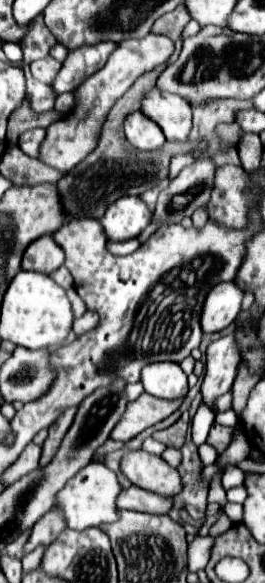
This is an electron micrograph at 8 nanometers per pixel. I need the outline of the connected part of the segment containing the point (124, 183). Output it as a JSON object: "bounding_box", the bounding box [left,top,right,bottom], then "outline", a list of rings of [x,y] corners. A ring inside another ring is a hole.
{"bounding_box":[56,64,198,220],"outline":[[[160,64],[154,70],[142,74],[132,88],[120,96],[116,100],[116,104],[112,106],[112,110],[108,112],[102,128],[100,128],[100,140],[98,146],[76,166],[72,168],[68,174],[64,174],[56,188],[58,188],[58,196],[64,208],[64,214],[68,220],[80,220],[84,218],[84,196],[86,196],[86,218],[102,218],[106,208],[116,202],[122,196],[140,196],[146,190],[158,186],[166,176],[168,176],[168,164],[170,158],[178,152],[192,152],[198,142],[166,142],[160,150],[156,152],[142,152],[136,150],[128,144],[126,136],[124,136],[124,118],[128,112],[134,112],[140,108],[140,100],[144,98],[144,94],[148,94],[150,88],[154,88],[158,74],[166,68],[168,64]],[[92,184],[92,190],[90,190]],[[90,204],[92,204],[92,214],[90,214]]]}

